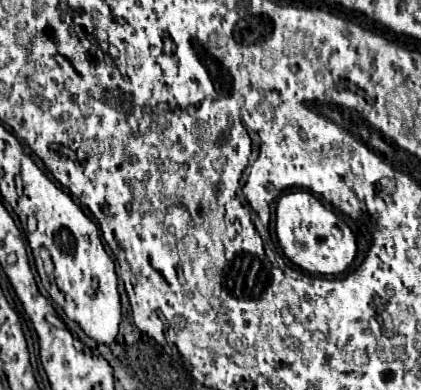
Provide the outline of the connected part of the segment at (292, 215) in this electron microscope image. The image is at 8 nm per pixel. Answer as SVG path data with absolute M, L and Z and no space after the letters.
M290 191L278 199L276 235L284 255L314 275L338 275L346 271L356 257L354 231L342 225L342 219L334 211L326 209L310 191Z

